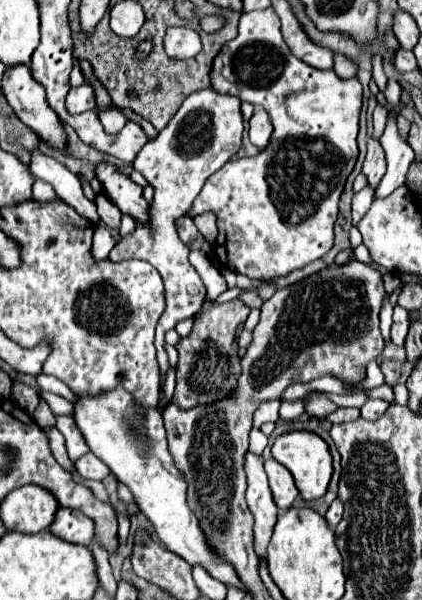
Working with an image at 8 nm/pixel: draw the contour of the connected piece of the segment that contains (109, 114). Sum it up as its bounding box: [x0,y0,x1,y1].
[98,107,128,133]

